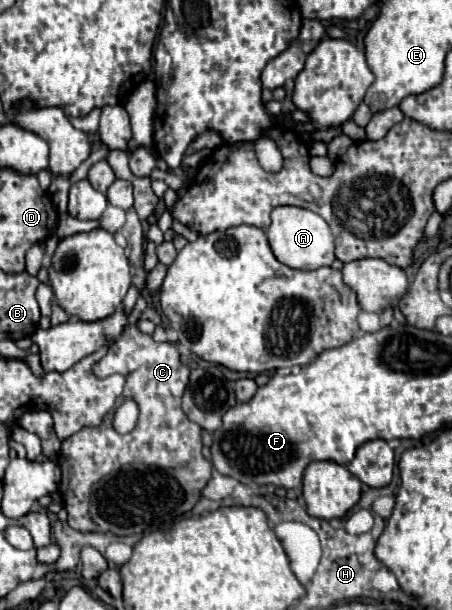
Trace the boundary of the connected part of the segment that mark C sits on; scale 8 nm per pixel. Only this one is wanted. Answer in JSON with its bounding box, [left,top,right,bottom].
[60,324,212,532]

